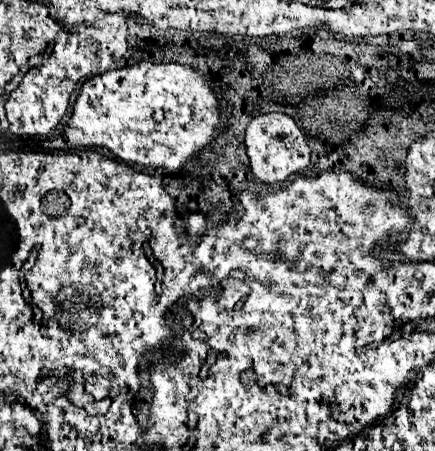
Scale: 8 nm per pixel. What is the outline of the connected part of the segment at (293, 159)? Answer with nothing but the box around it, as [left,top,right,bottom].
[246,112,310,184]

